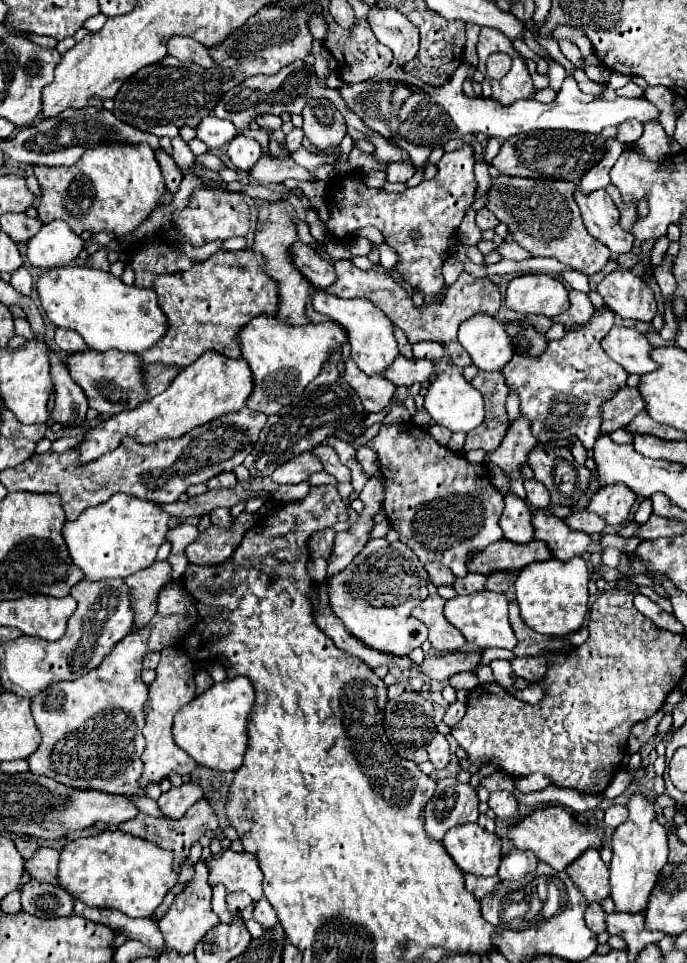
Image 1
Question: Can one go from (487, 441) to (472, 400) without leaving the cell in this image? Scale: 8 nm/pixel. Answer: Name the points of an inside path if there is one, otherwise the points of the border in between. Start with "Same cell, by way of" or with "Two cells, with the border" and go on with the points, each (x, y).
Two cells, with the border (466, 434), (473, 431), (478, 425), (481, 425), (485, 419), (485, 403), (482, 394), (475, 387), (472, 387), (470, 383)

